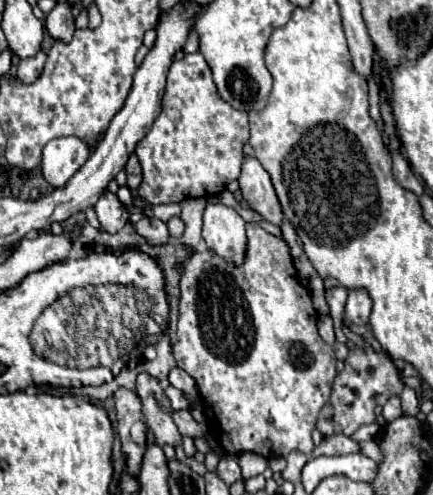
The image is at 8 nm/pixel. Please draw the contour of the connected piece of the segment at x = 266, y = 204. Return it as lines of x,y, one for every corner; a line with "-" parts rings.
254,157
244,159
238,183
248,205
256,209
268,223
280,227
284,221
284,211
280,209
280,201
276,197
268,171
260,165
260,161
256,161

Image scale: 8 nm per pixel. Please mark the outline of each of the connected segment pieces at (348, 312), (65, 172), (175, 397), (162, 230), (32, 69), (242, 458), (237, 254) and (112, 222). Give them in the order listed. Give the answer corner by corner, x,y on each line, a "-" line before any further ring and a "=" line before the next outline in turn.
350,289
348,291
348,301
346,301
346,309
344,315
358,323
358,325
366,325
368,317
370,317
370,309
372,309
372,299
366,293
366,289
=
78,137
52,139
42,151
42,175
52,187
64,187
88,157
90,149
=
168,387
168,389
166,389
166,395
170,397
170,401
172,401
172,407
174,407
176,411
178,411
178,409
184,409
184,407
186,407
186,409
190,407
190,403
186,401
186,397
184,397
184,395
182,395
178,389
174,389
174,387
=
142,217
138,223
136,223
136,231
140,235
144,235
146,239
150,239
152,243
156,245
162,245
166,243
166,237
168,237
168,227
164,221
160,221
158,217
=
44,51
36,53
34,57
22,59
22,61
20,61
20,65
18,65
16,79
18,79
20,83
24,83
24,85
34,83
34,81
40,77
40,73
42,73
44,63
46,63
46,53
44,53
=
240,453
238,457
238,465
242,469
242,477
248,479
248,477
254,477
254,475
260,475
266,467
268,467
268,459
256,455
256,453
=
208,203
204,211
202,237
210,251
230,265
242,265
246,253
246,221
222,203
=
108,189
100,195
94,209
96,209
96,215
98,215
98,221
100,221
102,229
108,231
108,233
120,231
124,227
124,223
128,221
128,211
118,201
118,197

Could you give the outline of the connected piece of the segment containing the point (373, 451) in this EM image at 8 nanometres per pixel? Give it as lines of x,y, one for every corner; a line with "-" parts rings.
376,441
360,442
361,453
374,459
377,462
381,462
384,456

